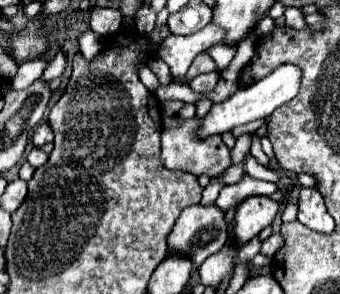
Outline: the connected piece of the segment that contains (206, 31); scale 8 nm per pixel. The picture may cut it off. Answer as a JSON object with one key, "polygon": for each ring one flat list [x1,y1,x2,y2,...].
{"polygon":[[213,25,203,27,197,33,191,35,169,35,163,39,163,43,157,49,157,55,169,65,171,75,177,77,177,81,183,81,183,75,187,73,191,61,197,53,207,51,211,45,217,45,221,39,221,31]]}

